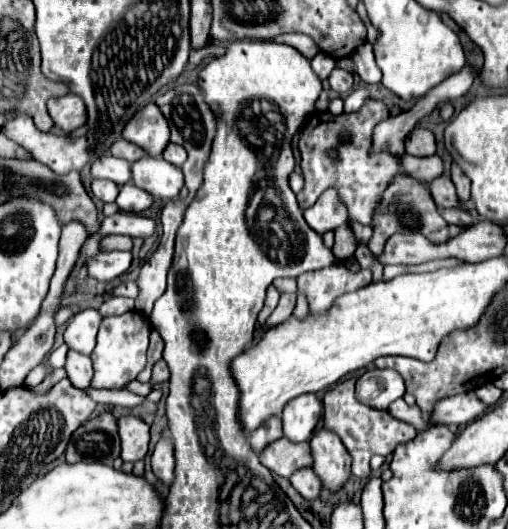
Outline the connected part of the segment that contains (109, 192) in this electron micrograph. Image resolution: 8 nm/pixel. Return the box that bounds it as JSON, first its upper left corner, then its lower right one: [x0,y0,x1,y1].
[91,179,119,203]

